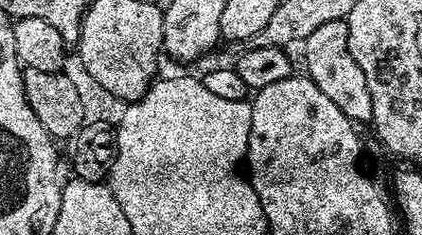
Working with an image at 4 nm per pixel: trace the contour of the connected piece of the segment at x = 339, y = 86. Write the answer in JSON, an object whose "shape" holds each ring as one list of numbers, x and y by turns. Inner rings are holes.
{"shape":[[345,20,324,22,313,34,301,41,302,60,306,63,305,75,309,76,320,91,332,101,349,120,359,125,369,125,372,121,372,94,368,94,368,81,360,66,356,66,356,58,352,58,352,50,348,50,348,26]]}

